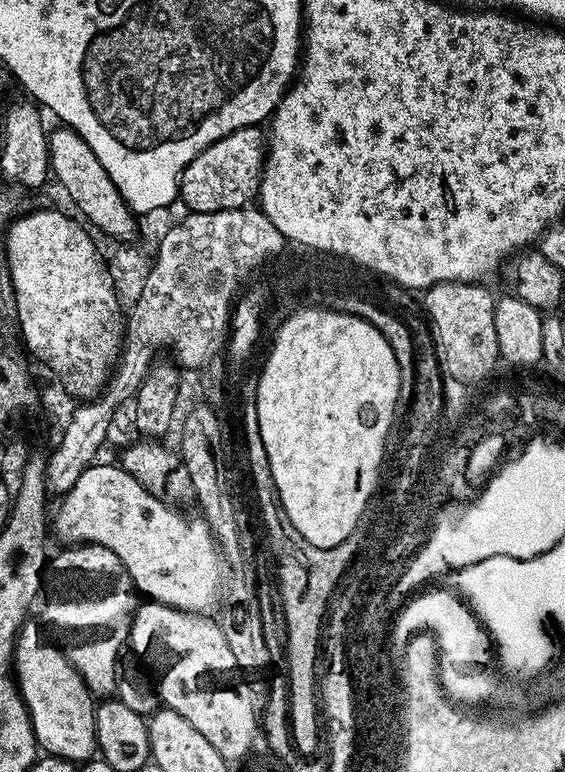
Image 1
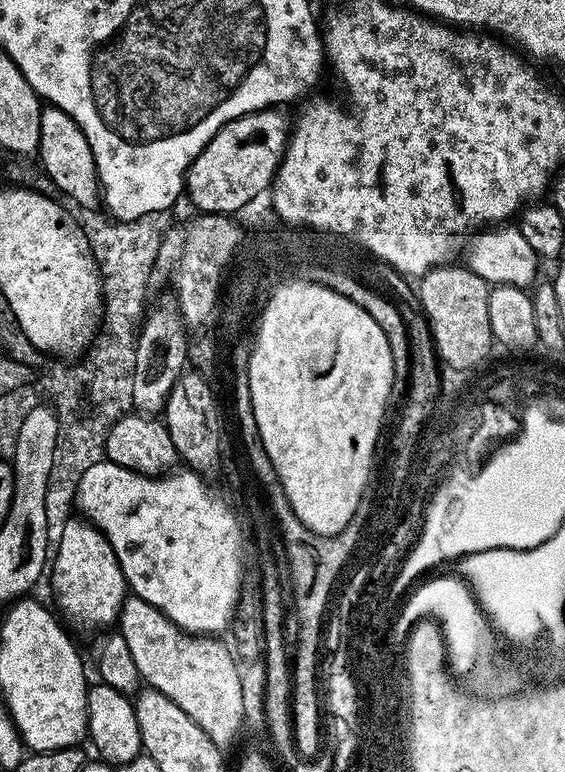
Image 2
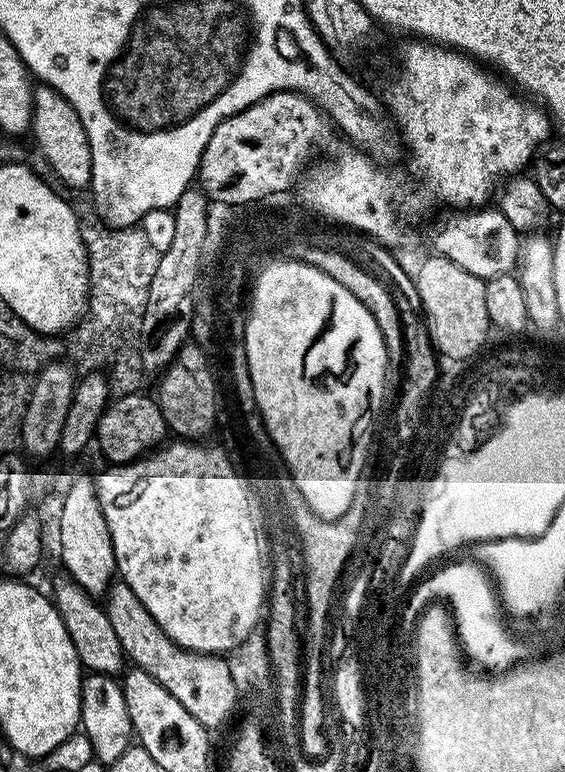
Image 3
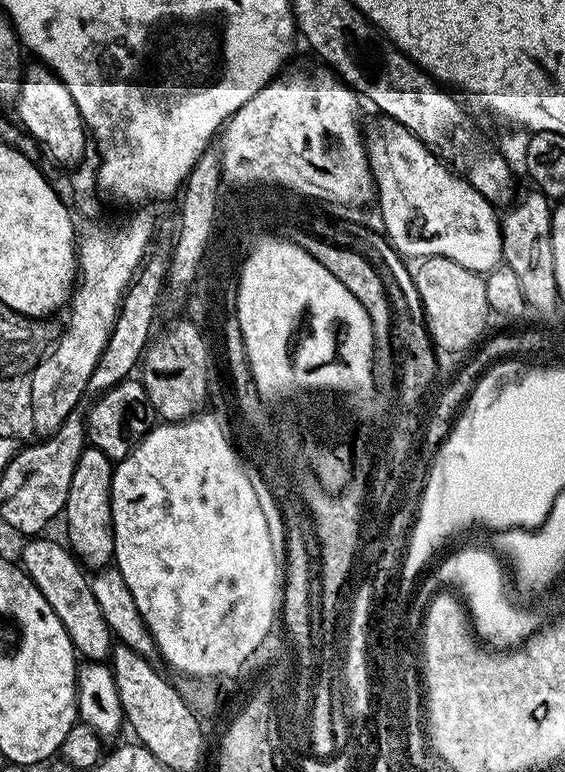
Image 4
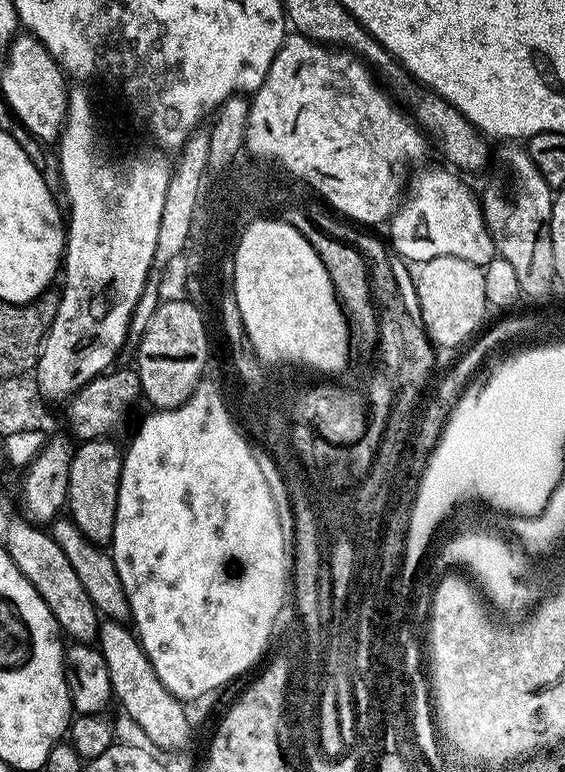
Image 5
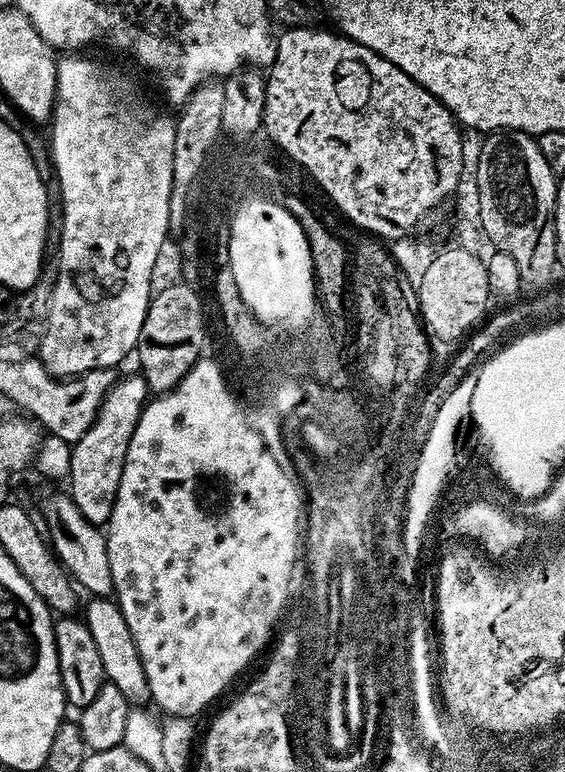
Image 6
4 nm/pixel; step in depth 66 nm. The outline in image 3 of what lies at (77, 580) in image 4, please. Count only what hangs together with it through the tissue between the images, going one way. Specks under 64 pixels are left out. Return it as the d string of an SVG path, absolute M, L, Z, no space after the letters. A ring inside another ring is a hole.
M67 574L52 584L50 599L55 604L62 622L66 626L66 634L70 634L70 642L74 642L74 650L78 654L81 665L89 673L97 676L119 677L126 668L126 657L122 650L122 642L118 642L118 634L114 634L114 626L110 626L110 618L103 607L82 586L72 581Z

